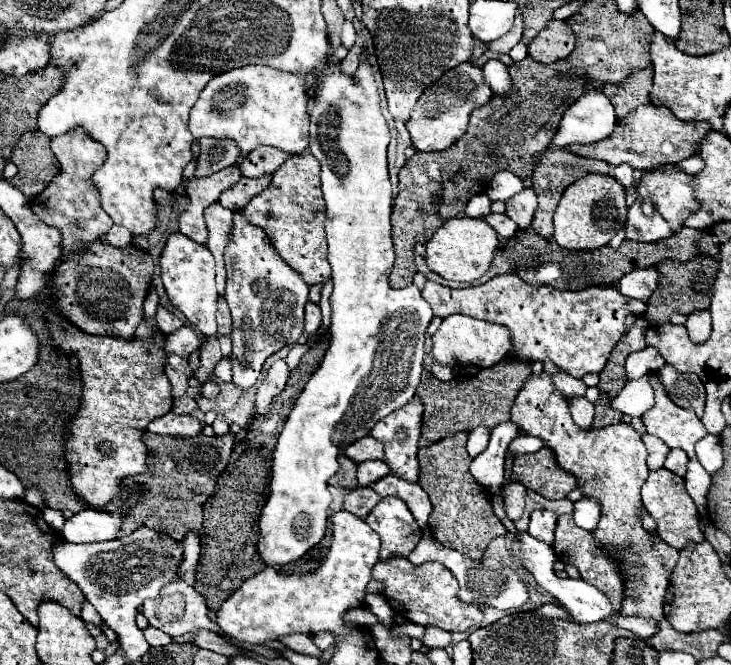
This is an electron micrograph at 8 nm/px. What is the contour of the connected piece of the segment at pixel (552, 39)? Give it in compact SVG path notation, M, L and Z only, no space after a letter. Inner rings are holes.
M549 21L545 31L541 31L529 43L529 55L539 63L555 63L565 59L575 47L575 35L565 25L565 21Z

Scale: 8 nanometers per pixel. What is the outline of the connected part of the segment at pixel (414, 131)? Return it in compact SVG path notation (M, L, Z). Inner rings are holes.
M463 63L457 65L453 71L447 71L441 79L437 79L431 87L427 87L425 93L421 93L409 121L405 123L413 147L423 153L445 151L447 147L451 147L467 131L471 111L485 105L491 99L491 95L493 91L489 89L489 85L485 85L481 67Z

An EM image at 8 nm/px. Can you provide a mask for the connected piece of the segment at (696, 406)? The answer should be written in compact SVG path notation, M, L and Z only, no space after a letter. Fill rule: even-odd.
M665 365L659 371L661 383L669 395L669 399L685 409L693 409L697 417L703 417L705 407L705 389L697 375L693 373L679 373L675 367Z

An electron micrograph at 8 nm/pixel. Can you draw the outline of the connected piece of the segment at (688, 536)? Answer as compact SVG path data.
M667 469L651 471L649 479L641 487L641 499L643 499L645 509L657 521L657 527L659 527L661 535L681 533L681 545L671 545L671 547L681 551L689 543L701 543L703 541L703 533L699 531L699 513L697 513L697 507L695 507L693 499L689 497L689 493L685 489L685 479L683 477L677 477L677 483L675 483L675 475L669 473Z

